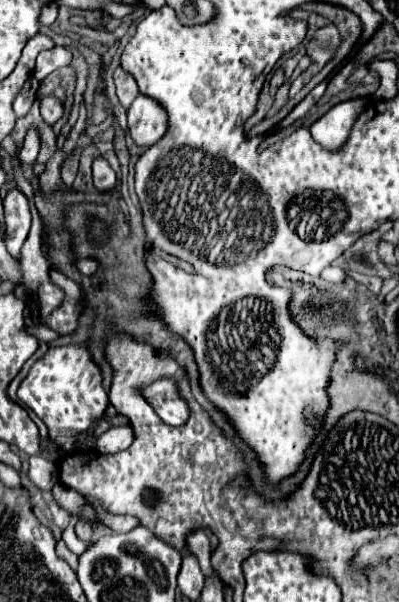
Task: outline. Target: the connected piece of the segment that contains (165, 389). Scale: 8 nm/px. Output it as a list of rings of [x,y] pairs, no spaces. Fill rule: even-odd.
[[[161,378],[151,385],[143,386],[141,394],[165,424],[183,426],[189,420],[191,410],[181,398],[179,386],[173,382],[173,378]]]

